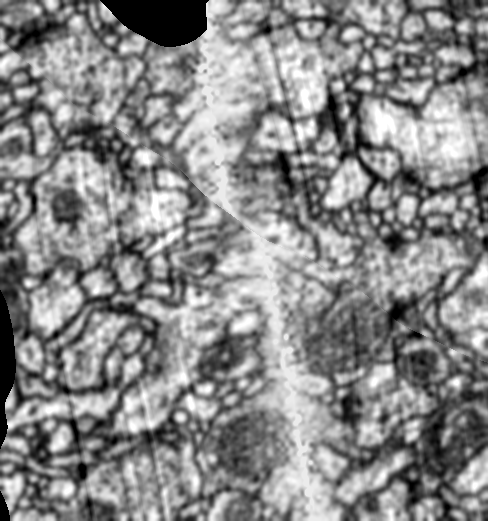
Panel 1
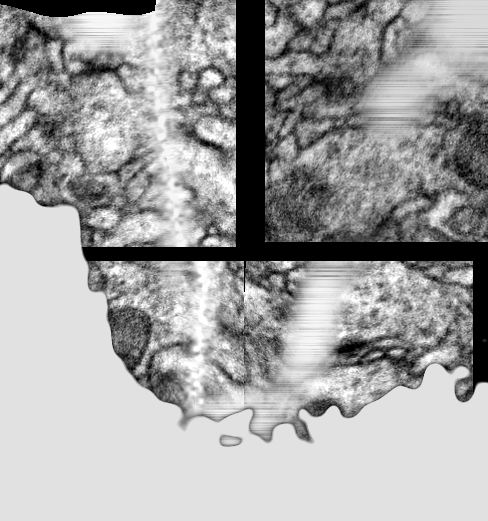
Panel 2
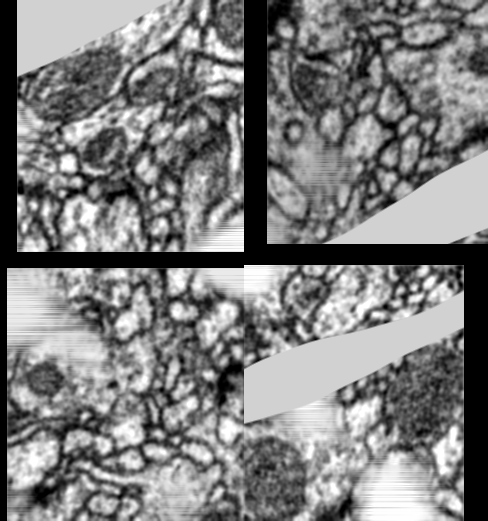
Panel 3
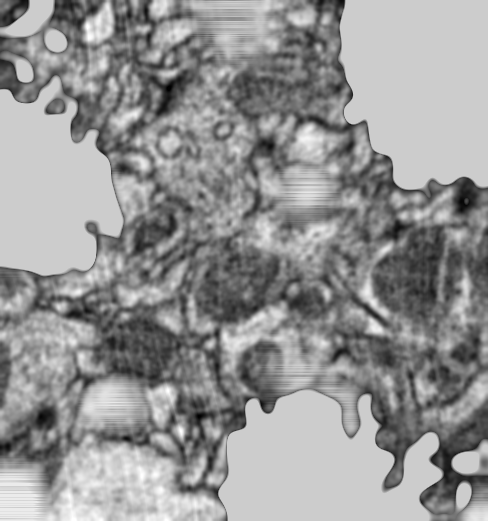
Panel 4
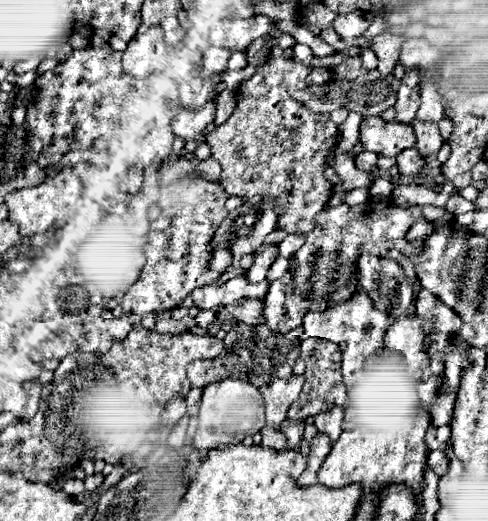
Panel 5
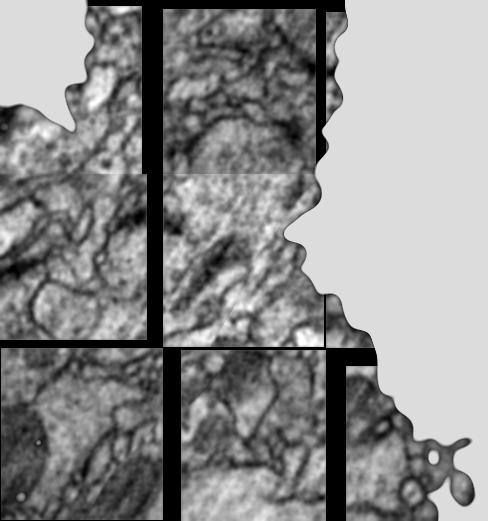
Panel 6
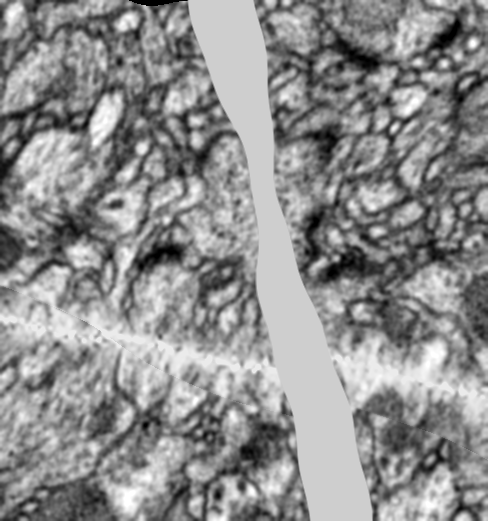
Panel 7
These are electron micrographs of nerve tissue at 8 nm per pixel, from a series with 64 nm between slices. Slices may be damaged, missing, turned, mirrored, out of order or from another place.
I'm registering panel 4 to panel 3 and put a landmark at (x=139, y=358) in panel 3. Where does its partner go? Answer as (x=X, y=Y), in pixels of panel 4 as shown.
(x=95, y=65)

